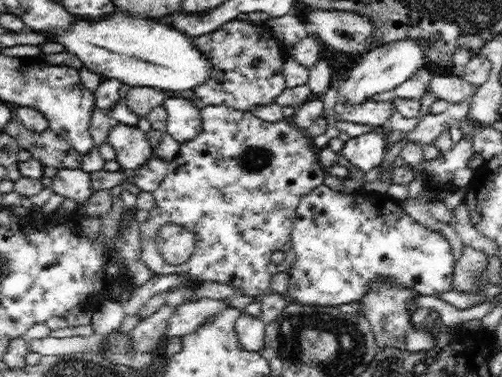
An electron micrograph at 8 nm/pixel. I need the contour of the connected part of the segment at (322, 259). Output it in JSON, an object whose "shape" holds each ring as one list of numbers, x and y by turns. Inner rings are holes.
{"shape":[[323,184,303,196,296,208,291,245,295,263,289,272,290,302,306,307,337,307,339,304,357,302,366,292,370,281,377,276,391,277,393,281,399,281,401,285,427,296,449,292,455,287,453,270,456,262,447,237,405,213,400,201,365,189,346,194]]}

